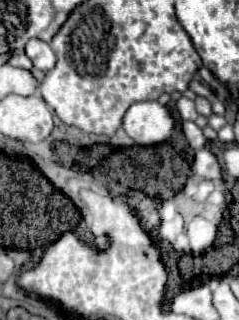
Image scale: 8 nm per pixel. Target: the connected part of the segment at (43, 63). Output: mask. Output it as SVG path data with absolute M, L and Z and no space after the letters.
M30 39L26 43L26 55L30 57L32 65L40 71L50 71L56 65L56 55L52 51L52 47L46 41L40 39Z

